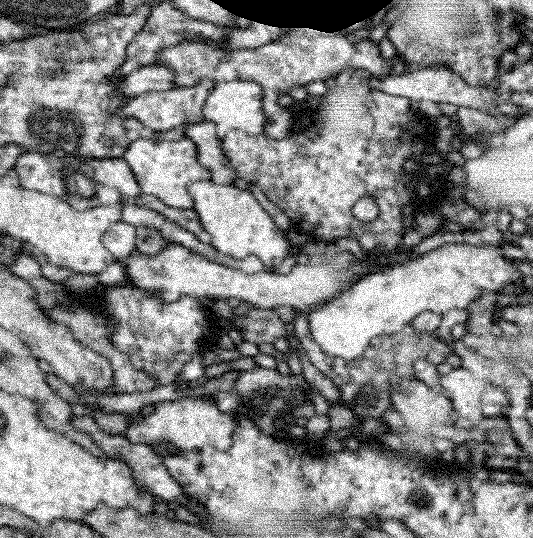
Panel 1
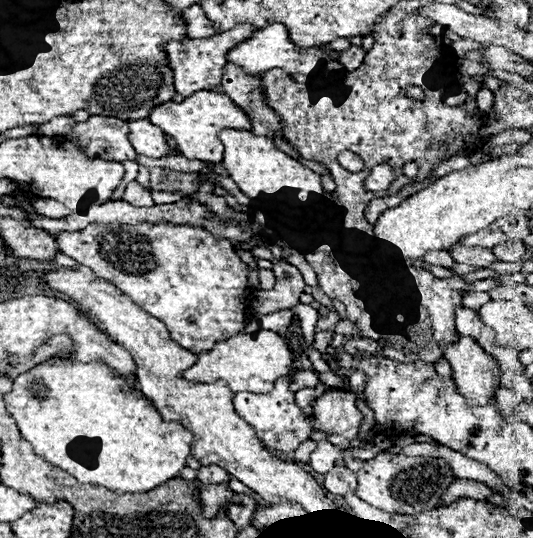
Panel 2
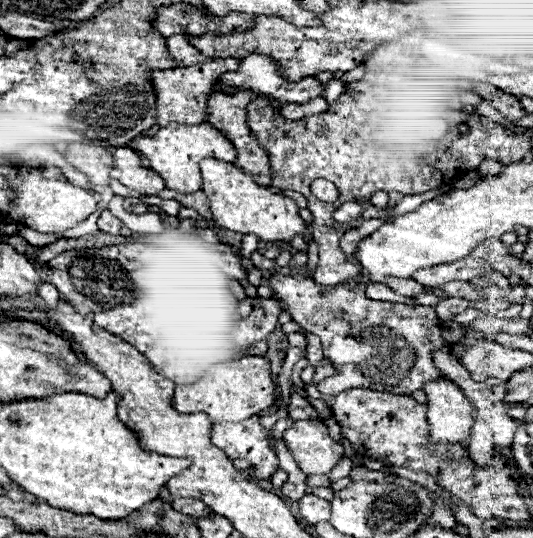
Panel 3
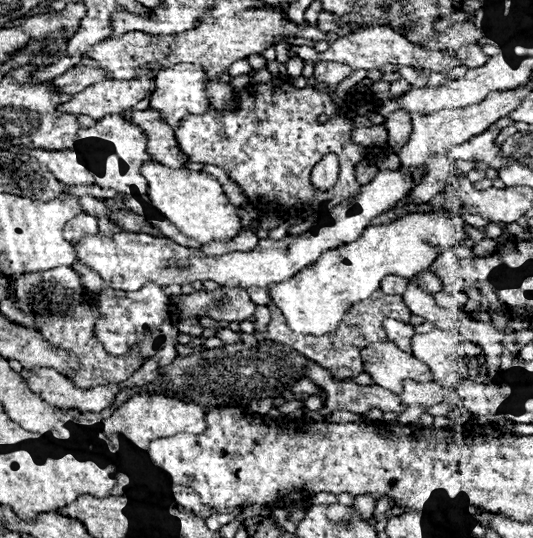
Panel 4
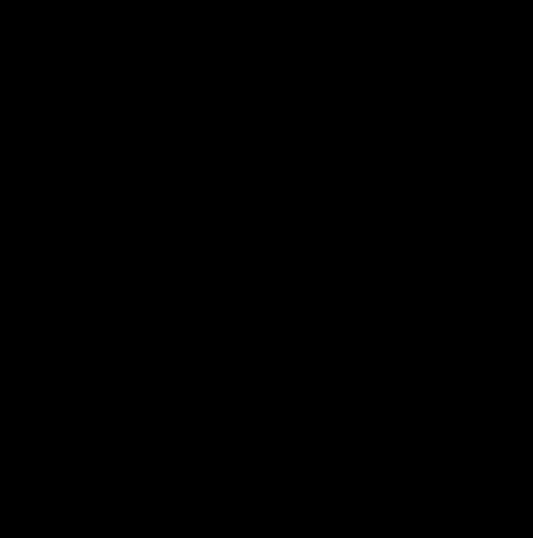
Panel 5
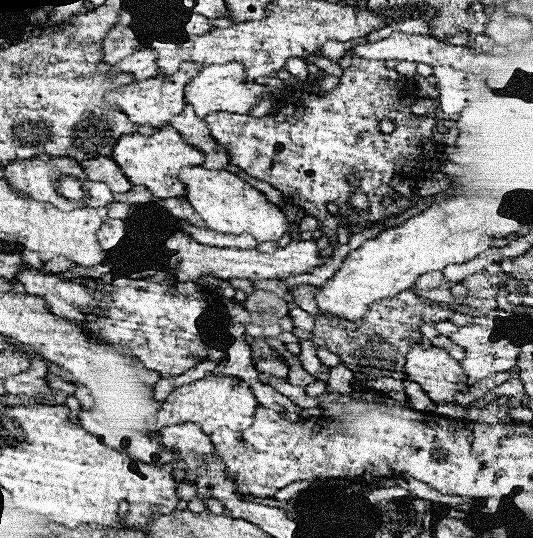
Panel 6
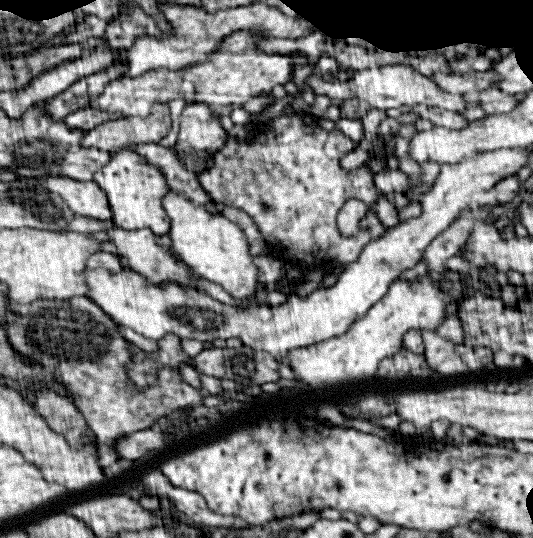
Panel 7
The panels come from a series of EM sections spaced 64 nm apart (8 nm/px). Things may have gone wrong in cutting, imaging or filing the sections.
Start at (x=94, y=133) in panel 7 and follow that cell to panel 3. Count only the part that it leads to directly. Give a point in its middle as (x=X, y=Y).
(x=182, y=94)

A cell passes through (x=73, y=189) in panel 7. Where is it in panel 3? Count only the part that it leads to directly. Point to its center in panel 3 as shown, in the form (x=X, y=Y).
(x=127, y=167)

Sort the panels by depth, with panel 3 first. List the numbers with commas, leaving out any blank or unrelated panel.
3, 2, 6, 1, 4, 7

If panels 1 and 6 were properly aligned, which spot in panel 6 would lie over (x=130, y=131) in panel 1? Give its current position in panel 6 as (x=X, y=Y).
(x=111, y=126)

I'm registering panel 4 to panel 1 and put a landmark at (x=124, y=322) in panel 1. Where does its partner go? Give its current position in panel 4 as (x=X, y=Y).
(x=93, y=314)

